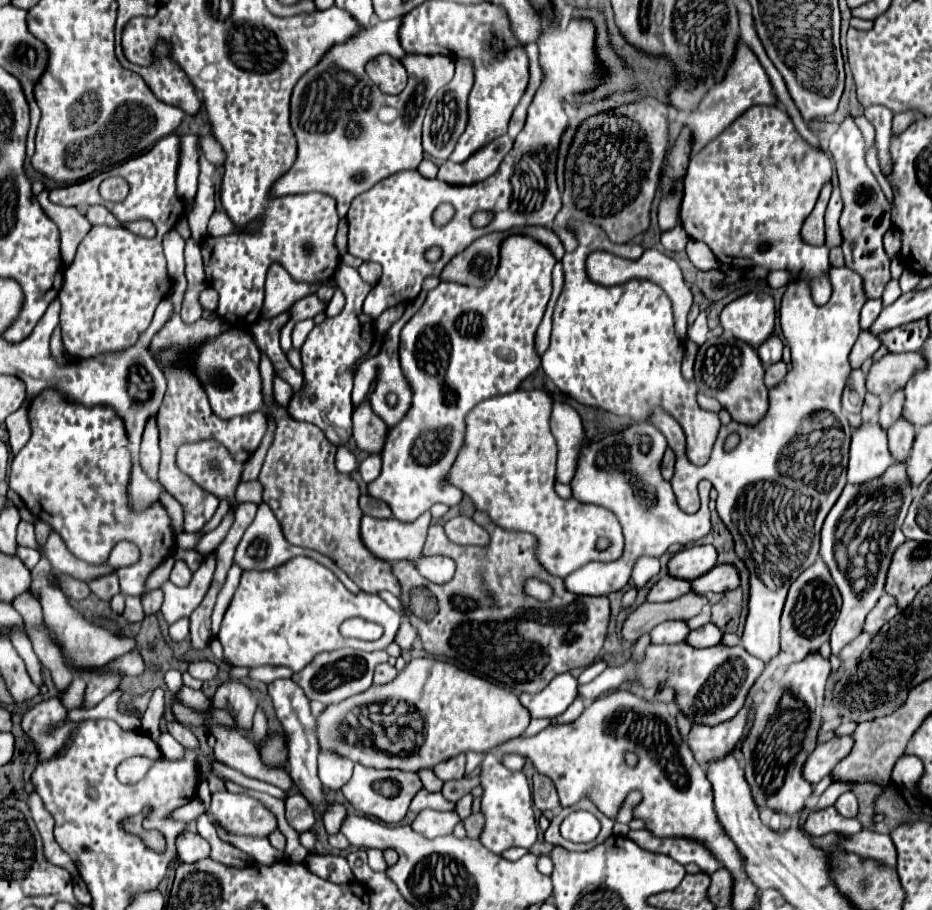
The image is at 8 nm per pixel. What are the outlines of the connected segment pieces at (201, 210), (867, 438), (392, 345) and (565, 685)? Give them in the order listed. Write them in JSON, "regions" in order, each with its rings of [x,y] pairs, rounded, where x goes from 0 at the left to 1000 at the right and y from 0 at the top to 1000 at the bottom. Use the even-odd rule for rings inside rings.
{"regions":[[[[215,169],[215,198],[212,198],[212,213],[200,235],[204,253],[206,253],[206,262],[208,264],[217,264],[221,259],[221,246],[223,240],[230,233],[230,200],[227,200],[227,191],[230,191],[230,180],[225,180],[217,169]]],[[[925,466],[914,477],[912,488],[912,510],[910,510],[910,530],[912,532],[927,532],[946,523],[957,510],[957,501],[953,497],[953,481],[951,475],[938,466]]],[[[452,320],[451,323],[439,334],[431,346],[431,349],[421,356],[421,360],[414,365],[412,369],[412,376],[410,376],[410,382],[403,391],[399,393],[393,393],[382,411],[380,411],[380,429],[378,429],[378,444],[380,448],[384,448],[388,442],[395,442],[399,451],[403,451],[403,457],[408,457],[416,468],[423,468],[425,464],[429,464],[429,459],[436,455],[438,451],[438,444],[440,444],[440,426],[429,409],[429,396],[427,396],[427,371],[429,371],[429,363],[431,358],[436,356],[442,347],[451,340],[458,326],[458,321]],[[416,433],[425,433],[425,444],[418,444],[416,442]]],[[[605,738],[601,743],[592,745],[592,752],[588,752],[582,760],[577,763],[558,763],[558,771],[569,780],[571,789],[594,789],[599,785],[603,785],[620,765],[620,749],[612,738]]]]}

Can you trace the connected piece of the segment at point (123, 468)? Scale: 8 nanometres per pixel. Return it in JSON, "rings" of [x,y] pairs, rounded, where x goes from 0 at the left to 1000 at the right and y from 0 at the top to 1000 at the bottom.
{"rings":[[[49,426],[32,442],[30,462],[34,470],[34,479],[30,488],[15,501],[13,516],[9,523],[11,536],[26,549],[30,560],[45,574],[49,574],[58,585],[62,585],[73,600],[73,604],[94,618],[94,620],[112,620],[118,611],[118,604],[129,596],[144,596],[150,604],[150,615],[142,622],[127,624],[122,631],[129,635],[131,653],[150,655],[157,646],[159,633],[189,607],[189,591],[185,582],[185,571],[174,556],[174,552],[165,552],[157,560],[144,560],[137,552],[137,527],[139,527],[139,497],[137,497],[137,475],[133,475],[133,462],[120,453],[120,448],[90,448],[90,444],[77,444],[69,431],[60,431]]]}

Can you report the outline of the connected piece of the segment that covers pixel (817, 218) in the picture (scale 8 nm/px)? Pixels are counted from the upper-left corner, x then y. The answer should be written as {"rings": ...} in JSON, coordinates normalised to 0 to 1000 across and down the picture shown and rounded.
{"rings":[[[886,202],[882,207],[882,213],[880,213],[878,222],[876,222],[876,229],[871,231],[871,235],[863,244],[861,259],[867,268],[884,270],[884,233],[886,233],[886,226],[888,226],[888,220],[891,220],[891,211],[893,211],[893,204]]]}

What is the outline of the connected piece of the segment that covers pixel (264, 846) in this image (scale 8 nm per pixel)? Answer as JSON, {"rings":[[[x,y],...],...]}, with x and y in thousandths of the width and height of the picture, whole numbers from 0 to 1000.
{"rings":[[[234,910],[234,916],[238,923],[247,925],[249,930],[262,934],[264,938],[268,938],[275,947],[279,949],[294,949],[296,945],[303,945],[303,936],[296,934],[288,921],[264,921],[264,919],[245,919],[240,912]]]}

